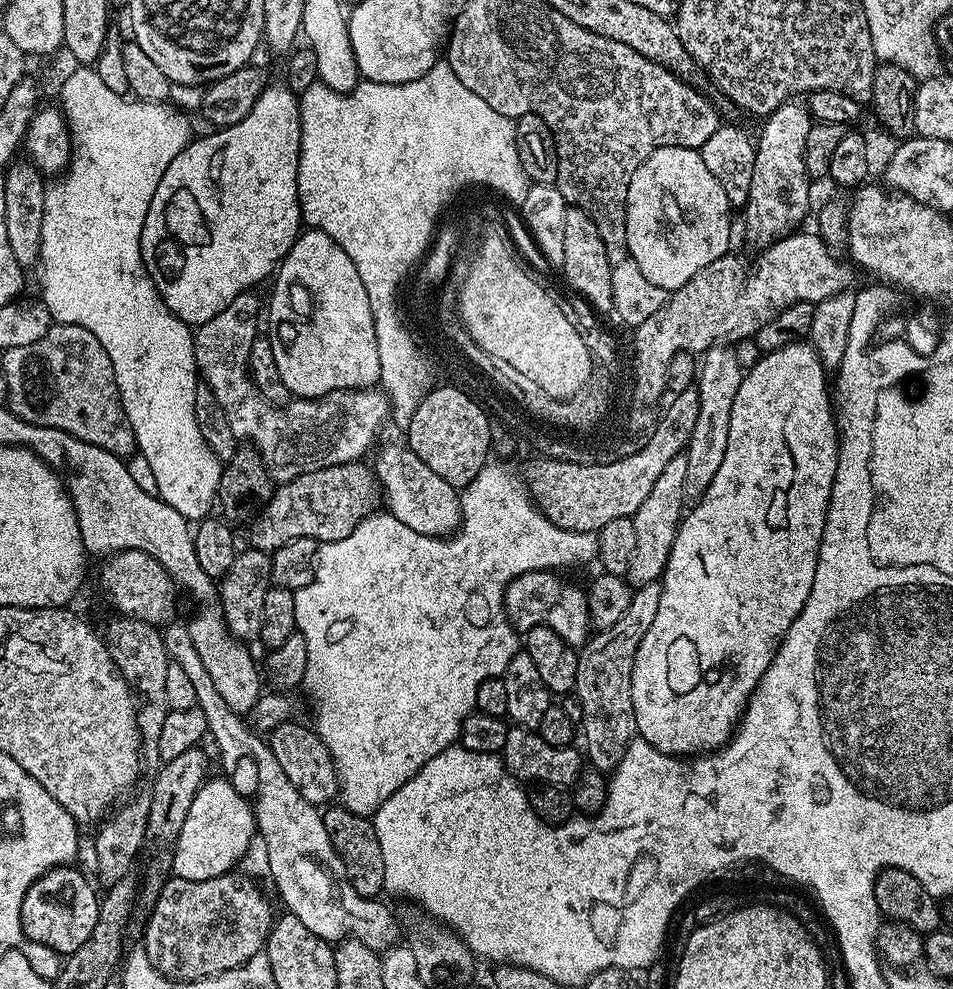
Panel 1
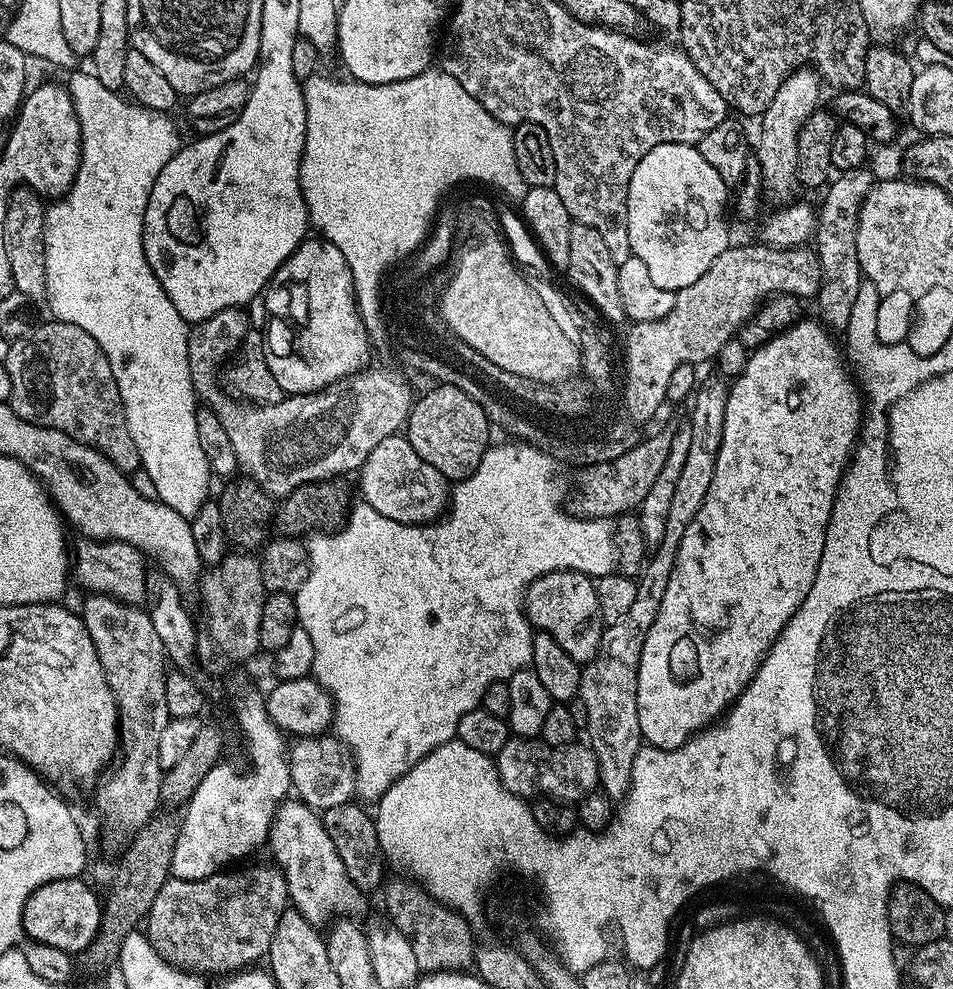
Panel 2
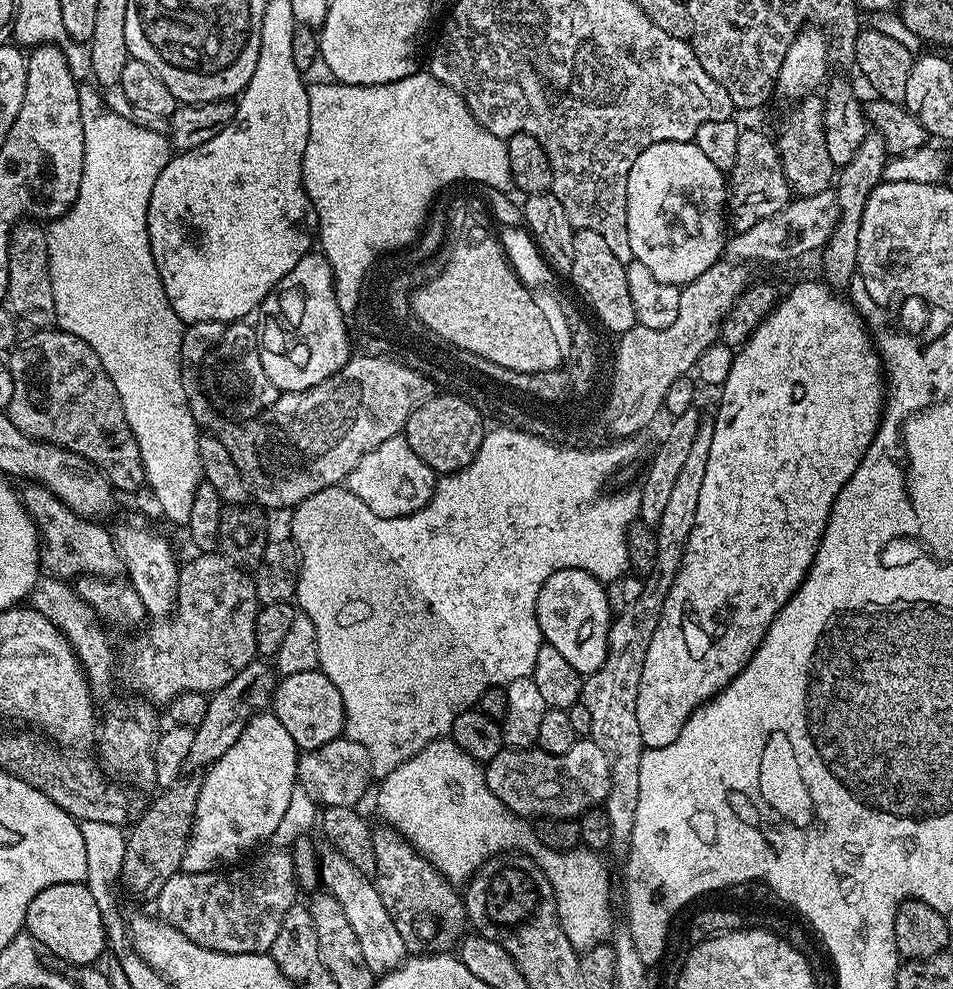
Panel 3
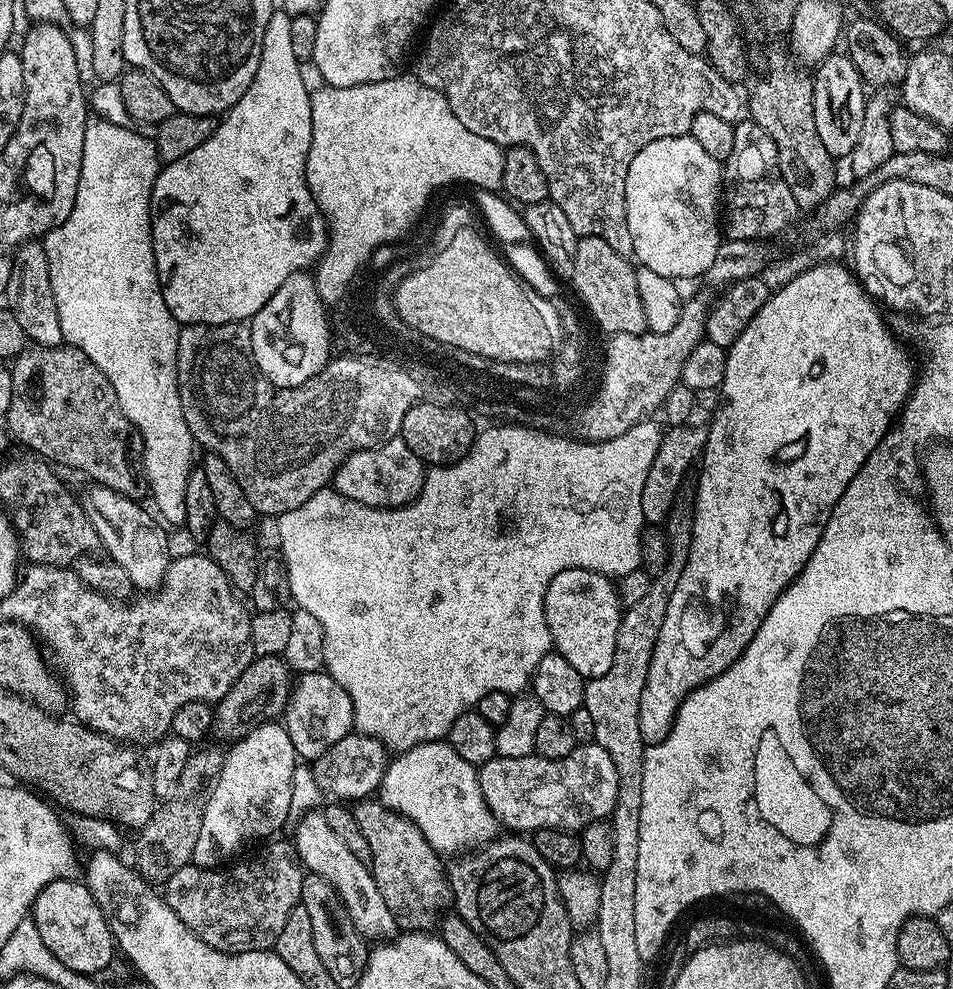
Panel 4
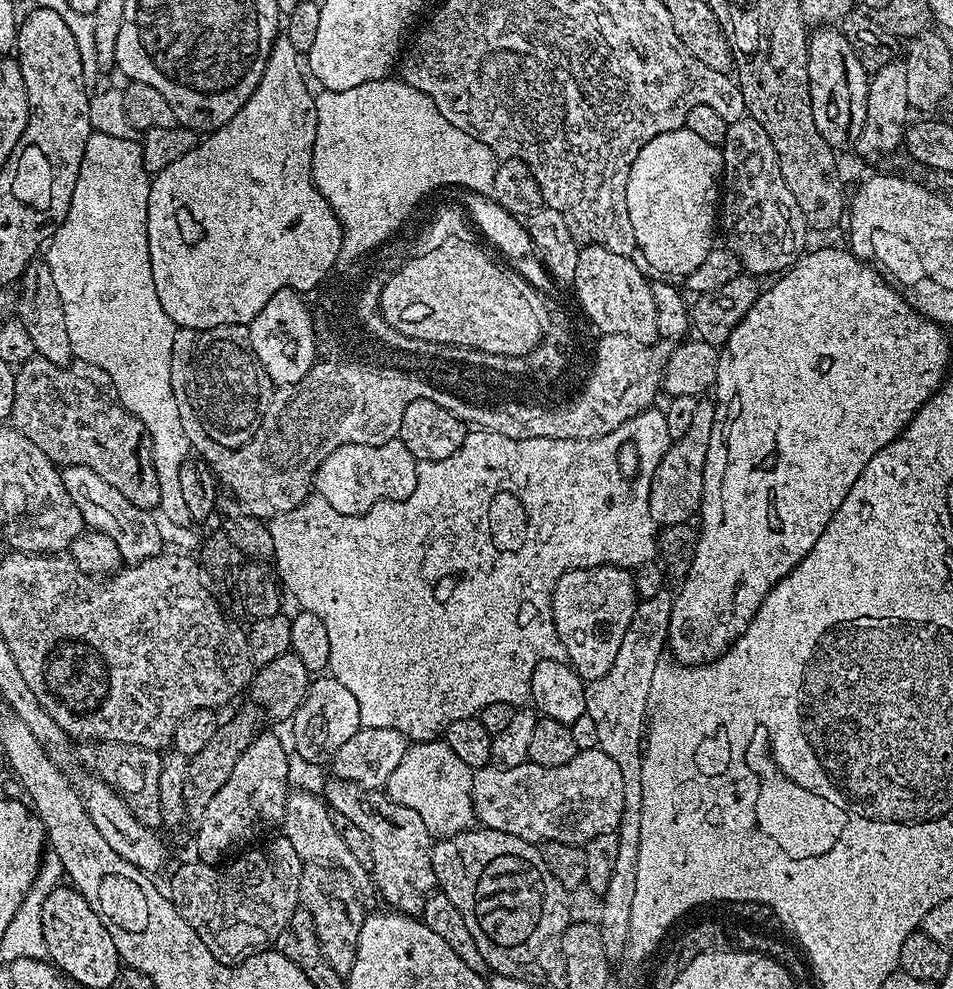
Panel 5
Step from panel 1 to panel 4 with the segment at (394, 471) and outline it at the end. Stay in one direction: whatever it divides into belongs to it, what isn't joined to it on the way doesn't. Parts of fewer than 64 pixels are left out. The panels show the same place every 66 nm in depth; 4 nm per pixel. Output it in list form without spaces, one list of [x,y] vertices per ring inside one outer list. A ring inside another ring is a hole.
[[[396,437],[376,448],[356,451],[340,464],[333,477],[333,487],[348,500],[372,508],[400,508],[420,496],[426,466],[404,439]]]

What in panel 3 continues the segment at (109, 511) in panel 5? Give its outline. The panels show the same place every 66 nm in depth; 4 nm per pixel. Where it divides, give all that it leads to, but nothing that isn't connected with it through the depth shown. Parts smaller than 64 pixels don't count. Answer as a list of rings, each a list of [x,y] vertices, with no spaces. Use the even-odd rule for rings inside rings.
[[[132,516],[114,528],[114,539],[124,562],[127,583],[138,590],[138,598],[142,598],[145,613],[152,618],[167,617],[176,606],[176,590],[180,577],[178,559],[172,553],[171,546],[150,525],[144,524],[140,516]]]

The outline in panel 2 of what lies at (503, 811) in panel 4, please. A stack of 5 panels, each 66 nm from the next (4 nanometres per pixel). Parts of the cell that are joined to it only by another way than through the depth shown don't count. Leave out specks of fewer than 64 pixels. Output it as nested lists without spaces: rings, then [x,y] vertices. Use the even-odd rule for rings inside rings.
[[[510,738],[494,759],[500,781],[504,783],[506,790],[521,798],[579,802],[583,796],[589,796],[590,793],[597,791],[600,783],[596,753],[584,742],[567,744],[565,748],[555,748],[539,738]]]

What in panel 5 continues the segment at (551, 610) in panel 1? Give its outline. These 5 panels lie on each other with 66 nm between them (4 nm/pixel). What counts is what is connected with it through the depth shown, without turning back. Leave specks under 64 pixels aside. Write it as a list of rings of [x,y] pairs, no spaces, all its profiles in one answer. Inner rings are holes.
[[[617,564],[575,568],[558,578],[552,595],[554,626],[567,663],[585,682],[602,678],[614,666],[614,657],[622,646],[630,618],[634,618],[637,603],[635,575]]]

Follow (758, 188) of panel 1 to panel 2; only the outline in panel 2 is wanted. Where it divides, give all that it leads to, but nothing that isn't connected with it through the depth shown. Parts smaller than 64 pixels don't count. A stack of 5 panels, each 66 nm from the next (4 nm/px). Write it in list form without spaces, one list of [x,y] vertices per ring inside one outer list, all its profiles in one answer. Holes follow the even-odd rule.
[[[801,66],[788,75],[782,82],[778,94],[774,94],[774,102],[759,117],[760,123],[760,149],[755,149],[754,156],[758,161],[762,188],[780,202],[788,202],[793,199],[792,191],[798,185],[798,173],[800,170],[800,151],[798,150],[798,138],[802,126],[821,107],[820,84],[822,80],[811,67]]]

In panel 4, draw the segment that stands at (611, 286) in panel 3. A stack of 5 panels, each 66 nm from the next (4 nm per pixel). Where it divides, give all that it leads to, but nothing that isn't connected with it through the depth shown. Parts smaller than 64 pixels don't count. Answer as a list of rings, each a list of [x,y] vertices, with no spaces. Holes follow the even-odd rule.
[[[581,236],[574,250],[574,270],[570,283],[576,287],[582,303],[588,307],[592,320],[601,332],[623,332],[631,336],[642,336],[648,331],[646,310],[642,310],[642,298],[638,294],[636,268],[629,257],[618,254],[597,236]]]

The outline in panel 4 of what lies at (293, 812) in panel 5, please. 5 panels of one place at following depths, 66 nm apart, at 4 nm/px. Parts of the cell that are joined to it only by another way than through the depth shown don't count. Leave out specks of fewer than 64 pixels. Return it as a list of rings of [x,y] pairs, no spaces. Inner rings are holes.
[[[323,811],[308,812],[297,822],[294,843],[301,865],[311,875],[326,878],[334,890],[338,890],[354,926],[365,941],[376,942],[397,935],[396,919],[394,914],[390,914],[390,906],[386,906],[386,901],[378,891],[371,867],[360,860],[358,854],[354,854],[354,850],[350,850],[350,846],[346,846],[338,834],[334,834],[334,830],[330,830],[330,822],[326,822]]]

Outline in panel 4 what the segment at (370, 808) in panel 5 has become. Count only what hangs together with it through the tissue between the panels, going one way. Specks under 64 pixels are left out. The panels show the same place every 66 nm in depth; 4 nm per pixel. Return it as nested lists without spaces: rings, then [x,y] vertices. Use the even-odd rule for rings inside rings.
[[[379,799],[361,800],[352,808],[358,830],[368,843],[372,877],[378,891],[394,914],[397,929],[404,932],[428,932],[437,927],[438,921],[452,900],[448,874],[441,857],[422,838],[422,830],[401,812],[390,810]]]

